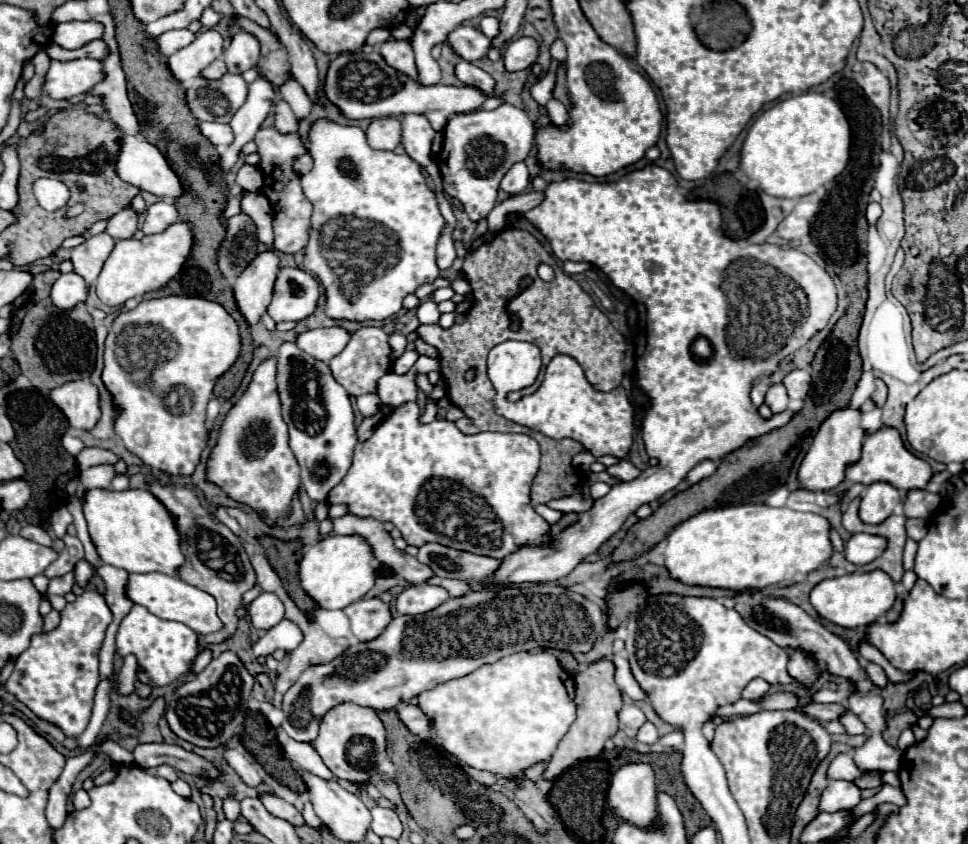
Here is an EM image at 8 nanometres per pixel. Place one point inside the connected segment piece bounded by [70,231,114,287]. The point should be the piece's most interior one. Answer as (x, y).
(87, 259)

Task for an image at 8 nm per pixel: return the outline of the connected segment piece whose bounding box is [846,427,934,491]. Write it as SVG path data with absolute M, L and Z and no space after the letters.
M890 427L866 435L866 439L862 443L860 461L856 465L848 467L848 471L846 471L846 479L852 481L852 483L872 485L876 481L882 481L882 483L890 483L890 485L894 485L896 489L902 489L902 491L926 489L926 485L930 483L932 475L934 473L932 473L930 465L924 459L920 459L914 453L910 453L904 447L904 441L902 441L900 433L896 429L890 429Z

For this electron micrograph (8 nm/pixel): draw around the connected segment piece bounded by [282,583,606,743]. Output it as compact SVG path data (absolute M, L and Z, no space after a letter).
M552 583L480 591L462 599L448 599L420 617L398 615L374 641L354 643L344 655L308 667L282 699L282 711L286 713L282 729L294 741L312 743L324 713L344 701L374 711L396 709L398 703L410 701L426 689L464 677L516 651L560 649L588 653L604 629L606 619L596 603Z

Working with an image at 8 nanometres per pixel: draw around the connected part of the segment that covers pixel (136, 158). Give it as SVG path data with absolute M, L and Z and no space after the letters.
M126 133L126 135L120 137L120 153L118 153L118 159L116 159L116 173L122 181L138 187L140 191L150 191L154 195L170 197L170 199L176 199L176 197L182 195L180 179L170 169L164 155L154 145L144 141L144 137L140 137L140 135L128 135Z

